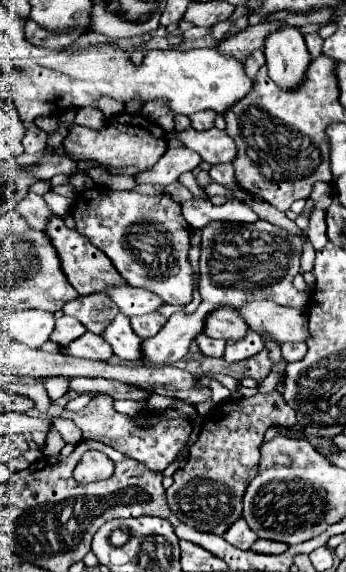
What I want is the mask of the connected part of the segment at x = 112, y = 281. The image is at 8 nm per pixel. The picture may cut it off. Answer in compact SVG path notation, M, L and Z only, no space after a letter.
M54 216L48 222L46 234L50 236L54 248L58 250L58 256L60 256L60 262L62 262L62 270L64 270L68 282L78 290L80 296L102 292L102 290L106 290L110 286L124 286L126 284L126 280L122 280L122 276L112 266L112 262L108 260L108 256L102 254L102 252L98 252L98 248L94 248L94 244L90 244L90 240L86 240L80 232L66 228L66 224L62 222L62 218Z

